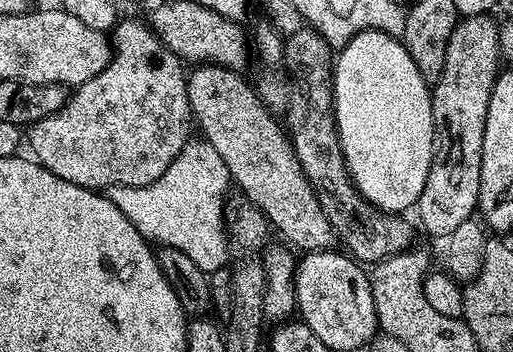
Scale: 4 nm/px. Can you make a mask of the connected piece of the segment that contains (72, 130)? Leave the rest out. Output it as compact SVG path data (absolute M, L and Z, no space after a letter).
M133 18L130 20L130 22L122 21L120 25L116 27L115 30L115 53L113 56L112 62L109 63L109 66L107 68L103 68L103 72L99 72L99 76L95 76L91 80L87 80L82 84L82 86L76 87L68 95L66 104L63 109L61 109L58 114L53 114L50 116L50 118L44 118L43 120L39 120L38 122L33 123L32 126L28 127L27 130L27 146L30 146L33 151L31 151L32 157L36 159L36 161L40 162L41 165L46 166L46 168L51 171L55 176L59 176L63 180L67 180L71 184L79 184L83 188L87 188L88 190L95 190L98 192L103 192L108 188L109 186L146 186L147 184L151 184L155 180L159 180L159 176L163 176L163 172L167 172L167 168L171 164L171 160L175 160L175 156L179 156L179 152L181 149L185 147L185 143L190 141L191 134L189 134L189 126L191 130L191 123L193 122L193 114L191 111L189 111L189 97L187 96L187 88L185 87L185 83L187 81L187 70L186 67L183 65L182 59L178 58L177 55L172 54L166 48L166 46L161 43L161 41L157 38L156 34L153 33L153 27L152 25L146 24L145 26L143 23L140 22L139 19Z

